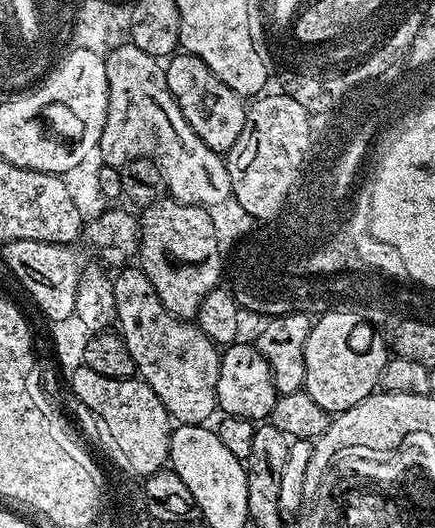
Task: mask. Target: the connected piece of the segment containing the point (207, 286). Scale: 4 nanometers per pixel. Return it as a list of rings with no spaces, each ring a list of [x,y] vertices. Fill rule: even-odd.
[[[163,197],[158,201],[155,201],[153,204],[146,206],[141,212],[142,215],[139,215],[139,247],[137,254],[138,264],[141,266],[144,275],[149,279],[151,287],[157,291],[157,295],[161,299],[161,303],[166,307],[174,317],[182,317],[184,319],[195,319],[198,315],[199,308],[202,305],[203,297],[209,295],[220,284],[219,276],[223,273],[223,253],[219,250],[221,245],[220,234],[214,235],[211,237],[211,223],[205,215],[206,206],[199,205],[189,205],[181,204],[171,197]]]

